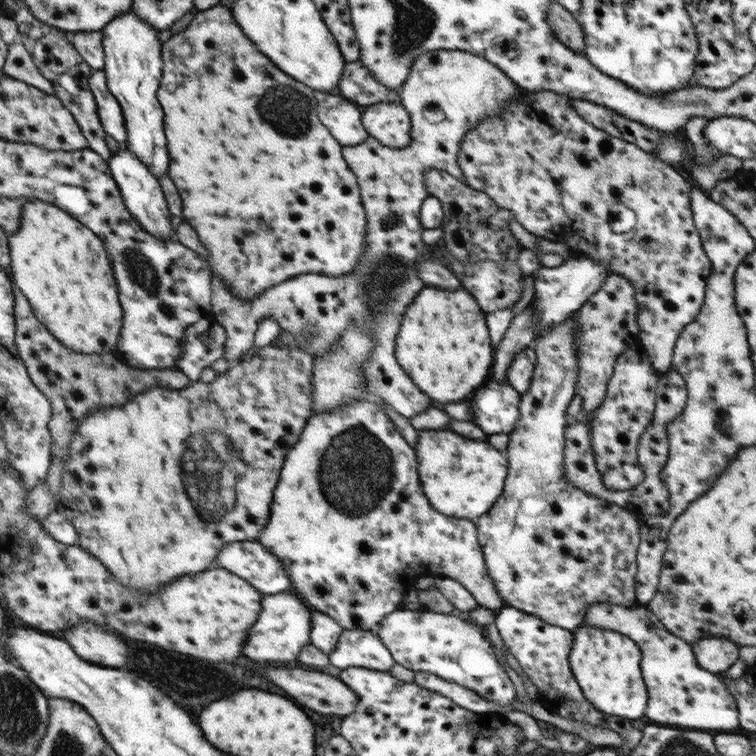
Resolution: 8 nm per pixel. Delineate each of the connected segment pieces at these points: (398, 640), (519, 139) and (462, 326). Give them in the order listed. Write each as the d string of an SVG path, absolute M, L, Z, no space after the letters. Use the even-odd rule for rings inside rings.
M478 604L468 611L465 620L456 614L432 612L423 607L419 612L396 609L381 622L377 635L390 649L396 662L404 668L417 672L429 672L468 690L474 690L489 701L499 705L511 705L516 698L516 688L498 661L489 639L482 635L483 626L494 622L495 611Z
M522 89L519 96L511 98L507 102L507 106L497 114L497 116L489 116L485 120L481 120L468 135L465 136L462 143L462 150L459 151L459 167L461 168L463 178L465 178L465 184L470 188L477 191L482 191L488 194L492 200L495 200L496 204L500 208L510 209L515 214L515 219L532 234L537 237L546 238L550 242L562 242L570 246L574 255L572 258L578 257L590 257L594 260L604 261L614 274L625 276L634 285L635 297L637 298L637 322L640 326L640 340L636 341L636 344L642 346L642 348L648 353L651 359L651 363L659 373L664 373L670 368L670 362L672 362L672 348L675 348L676 342L680 334L683 332L683 328L694 322L698 313L701 312L703 302L705 301L705 286L707 278L711 273L711 260L707 257L701 238L694 222L692 222L692 209L690 209L690 186L688 182L678 174L678 171L674 172L671 166L668 166L665 162L658 160L653 154L648 154L648 151L641 149L639 145L632 144L631 141L625 141L621 138L610 136L603 129L596 128L593 124L588 124L583 117L575 111L571 106L572 98L564 94L558 94L551 90L536 90L528 91ZM614 204L624 204L628 206L630 210L634 210L633 214L636 215L636 226L634 230L628 232L626 230L626 236L620 236L612 230L610 226L610 208Z
M426 286L423 290L420 300L408 308L408 320L400 332L400 364L432 400L458 402L484 384L495 362L484 311L467 289L444 292Z

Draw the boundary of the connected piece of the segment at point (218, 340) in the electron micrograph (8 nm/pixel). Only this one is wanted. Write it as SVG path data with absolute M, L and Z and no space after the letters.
M200 319L186 330L181 340L181 355L177 358L177 368L194 382L200 380L204 368L224 356L227 334L225 328L215 320Z

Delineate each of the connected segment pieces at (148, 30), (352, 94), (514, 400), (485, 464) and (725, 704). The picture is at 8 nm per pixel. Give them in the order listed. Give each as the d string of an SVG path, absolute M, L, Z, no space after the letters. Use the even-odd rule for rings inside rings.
M129 10L114 19L104 30L105 51L107 52L107 65L105 71L109 78L109 86L116 98L123 104L125 116L127 117L127 127L129 140L127 146L131 148L136 156L143 160L148 168L152 169L154 175L159 178L167 174L169 169L169 152L167 149L167 138L164 130L164 113L159 100L157 90L163 77L163 38L162 32L156 30L152 24L139 16L135 10Z
M360 60L345 62L344 74L335 93L360 106L380 102L401 102L399 92L381 83Z
M494 380L476 390L470 400L474 424L487 436L509 435L519 420L521 394L511 385Z
M422 430L418 434L420 472L424 472L423 488L428 488L428 496L432 496L430 504L456 518L474 521L486 514L503 493L508 473L507 453L496 450L487 440L468 440L448 430Z
M599 602L585 612L580 625L619 632L629 636L642 649L643 680L647 682L650 692L647 708L650 720L701 731L738 728L739 712L735 696L728 692L728 688L724 688L716 673L708 672L699 664L694 645L668 632L645 606L625 607Z

